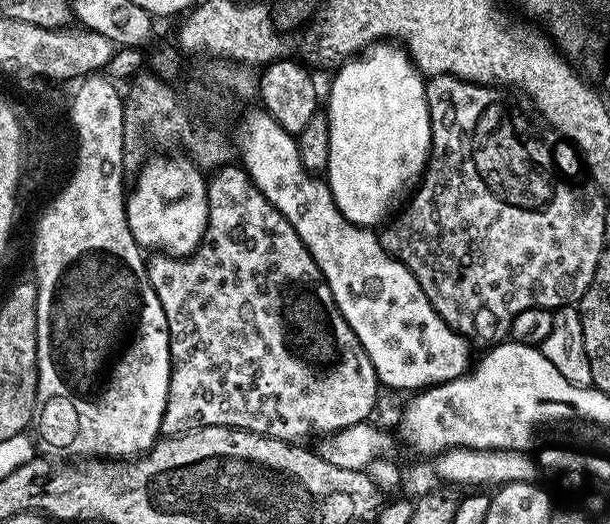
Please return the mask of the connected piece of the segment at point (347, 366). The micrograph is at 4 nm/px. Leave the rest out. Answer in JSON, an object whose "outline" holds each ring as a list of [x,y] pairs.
{"outline":[[[218,172],[211,173],[206,183],[206,231],[193,254],[183,260],[178,256],[158,252],[151,257],[154,259],[149,259],[146,268],[146,279],[152,284],[164,308],[170,333],[170,391],[162,417],[162,434],[183,434],[201,426],[235,426],[237,430],[251,430],[257,434],[266,434],[269,438],[298,444],[306,440],[302,438],[308,437],[309,434],[329,436],[338,430],[355,426],[357,422],[367,421],[378,402],[380,383],[360,340],[356,340],[356,332],[352,332],[344,316],[340,316],[340,308],[336,308],[336,300],[332,300],[332,292],[322,278],[316,260],[312,260],[304,240],[296,236],[293,224],[284,220],[282,213],[264,197],[260,188],[256,188],[254,181],[245,172],[239,173],[238,182],[230,174],[224,175],[223,178],[220,175]]]}

